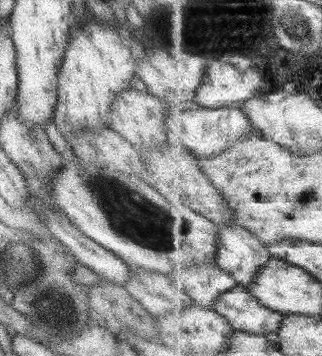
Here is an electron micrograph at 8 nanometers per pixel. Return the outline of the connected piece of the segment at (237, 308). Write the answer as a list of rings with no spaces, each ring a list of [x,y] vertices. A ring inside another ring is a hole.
[[[238,285],[226,292],[215,306],[232,322],[238,332],[266,336],[280,334],[286,315],[264,305],[246,286]]]

